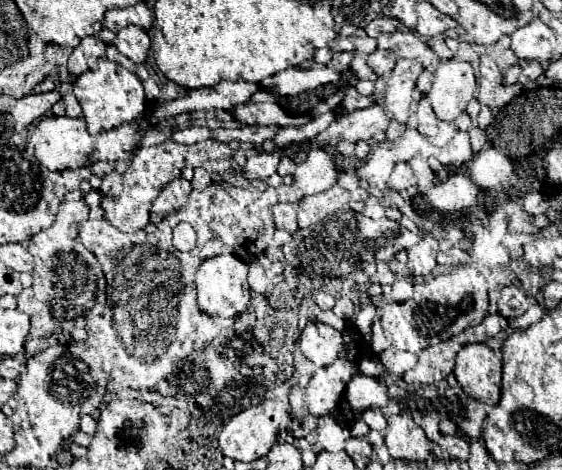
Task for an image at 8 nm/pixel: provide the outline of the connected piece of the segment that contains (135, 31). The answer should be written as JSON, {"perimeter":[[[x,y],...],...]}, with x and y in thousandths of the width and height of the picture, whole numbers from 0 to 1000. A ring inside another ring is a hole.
{"perimeter":[[[231,53],[231,57],[217,62],[217,66],[210,66],[203,100],[221,121],[228,121],[235,134],[249,136],[260,132],[269,106],[269,87],[253,62]]]}

